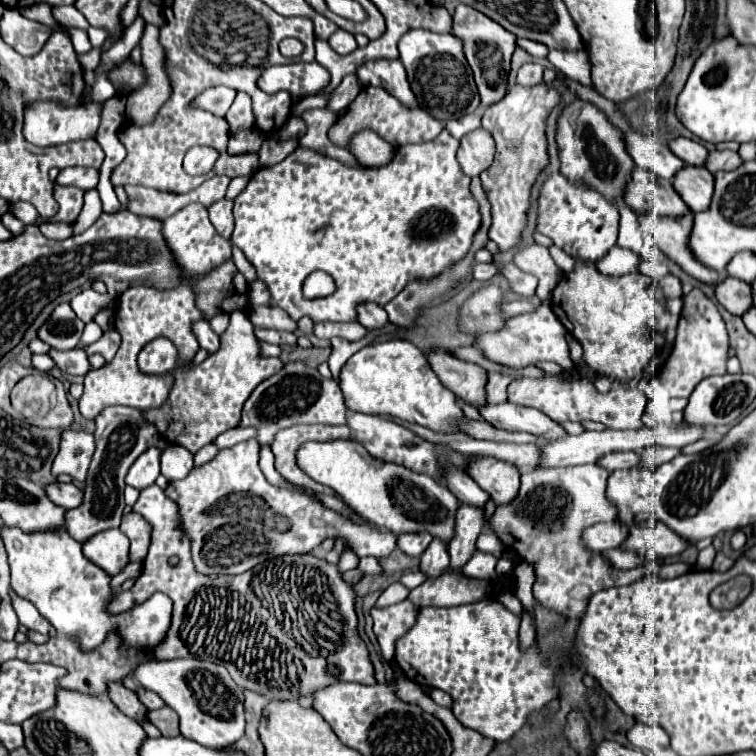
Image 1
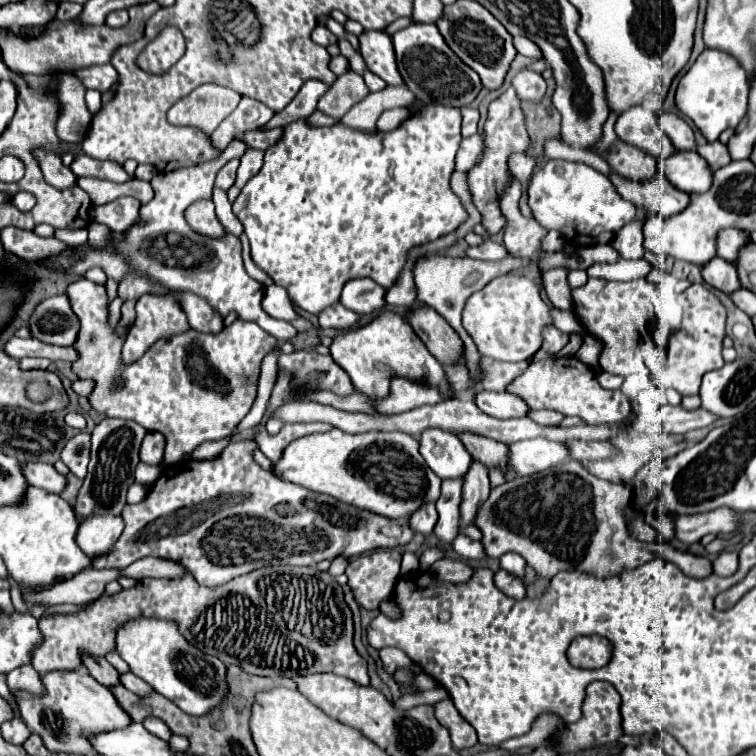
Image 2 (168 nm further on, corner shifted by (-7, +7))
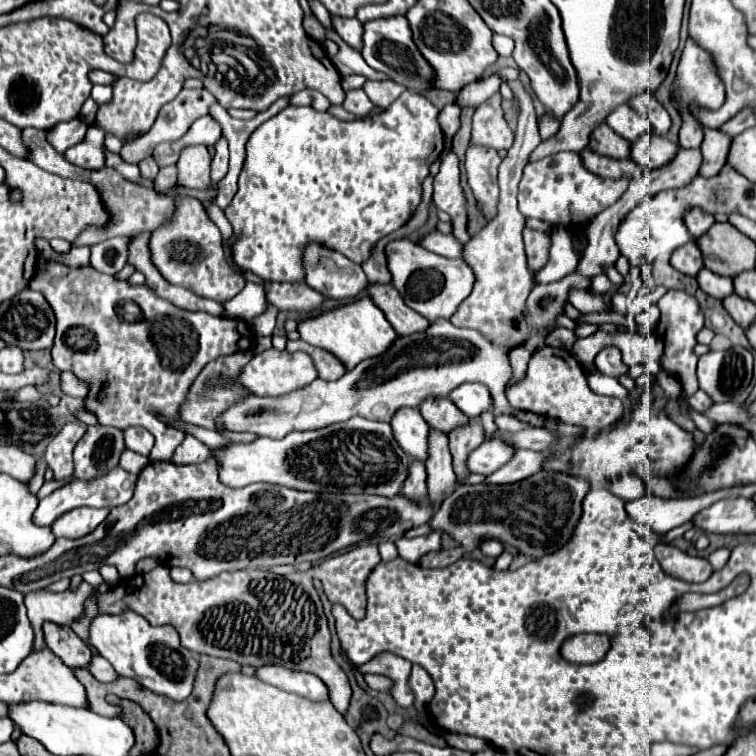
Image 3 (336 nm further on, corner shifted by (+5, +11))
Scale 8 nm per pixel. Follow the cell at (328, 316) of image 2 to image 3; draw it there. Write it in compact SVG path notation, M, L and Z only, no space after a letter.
M264 282L266 300L272 302L280 310L292 312L312 312L316 306L322 304L322 294L312 290L306 284L298 282Z

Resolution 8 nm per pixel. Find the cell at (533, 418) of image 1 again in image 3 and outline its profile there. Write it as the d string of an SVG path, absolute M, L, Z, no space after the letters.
M462 384L452 390L450 398L468 418L478 418L492 404L492 396L482 384Z

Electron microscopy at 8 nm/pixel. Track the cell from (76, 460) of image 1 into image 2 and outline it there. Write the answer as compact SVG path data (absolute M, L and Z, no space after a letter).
M80 432L76 434L62 450L62 462L74 472L78 478L86 476L86 466L90 460L90 434Z

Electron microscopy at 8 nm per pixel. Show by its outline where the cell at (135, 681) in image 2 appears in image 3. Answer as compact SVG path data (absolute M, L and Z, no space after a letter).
M98 654L92 656L90 664L88 664L88 672L98 680L98 682L114 682L118 678L118 674L114 672L114 668Z

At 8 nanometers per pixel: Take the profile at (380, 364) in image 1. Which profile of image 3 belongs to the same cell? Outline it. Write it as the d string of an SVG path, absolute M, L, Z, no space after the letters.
M362 296L350 304L322 312L318 316L300 320L298 332L304 342L324 348L324 350L332 352L334 356L338 356L346 368L354 368L360 360L364 360L368 356L378 356L398 336L394 332L394 328L390 326L390 322L386 320L386 316L382 314L382 310L368 296Z

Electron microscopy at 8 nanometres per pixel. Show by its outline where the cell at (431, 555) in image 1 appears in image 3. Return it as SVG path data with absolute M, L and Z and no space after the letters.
M430 428L428 432L428 496L432 502L440 504L452 494L456 486L456 474L452 470L452 454L448 450L448 436L440 430Z

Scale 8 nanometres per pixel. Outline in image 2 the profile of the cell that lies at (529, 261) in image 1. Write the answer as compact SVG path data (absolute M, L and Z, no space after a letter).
M514 178L506 188L504 198L500 200L500 208L508 220L504 228L504 246L512 256L536 256L546 236L546 228L534 220L528 220L518 210L520 200L520 184Z

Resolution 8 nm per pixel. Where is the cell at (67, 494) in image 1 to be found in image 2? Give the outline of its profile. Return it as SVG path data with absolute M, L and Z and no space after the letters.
M42 462L24 464L24 476L26 476L30 486L42 488L42 490L52 492L52 494L62 494L66 490L66 484L68 484L66 476L58 474L54 470L54 466L48 466Z

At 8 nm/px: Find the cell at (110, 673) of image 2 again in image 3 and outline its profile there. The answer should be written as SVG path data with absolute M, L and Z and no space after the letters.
M54 622L42 624L46 646L68 666L68 668L86 668L92 658L90 648L82 642L70 626L58 626Z

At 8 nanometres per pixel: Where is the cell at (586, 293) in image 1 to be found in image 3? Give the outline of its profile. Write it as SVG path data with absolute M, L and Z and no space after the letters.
M604 348L596 360L594 360L596 368L602 372L602 374L608 374L608 376L622 376L628 372L628 366L622 362L622 356L620 356L620 350L618 348Z

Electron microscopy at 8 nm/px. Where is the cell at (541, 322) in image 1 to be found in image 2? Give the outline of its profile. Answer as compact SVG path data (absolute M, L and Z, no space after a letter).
M548 324L548 326L544 326L544 330L542 330L542 350L554 354L554 352L558 352L562 346L568 344L568 338L570 338L570 336L568 336L566 332L562 332L562 330L558 330L556 326Z

